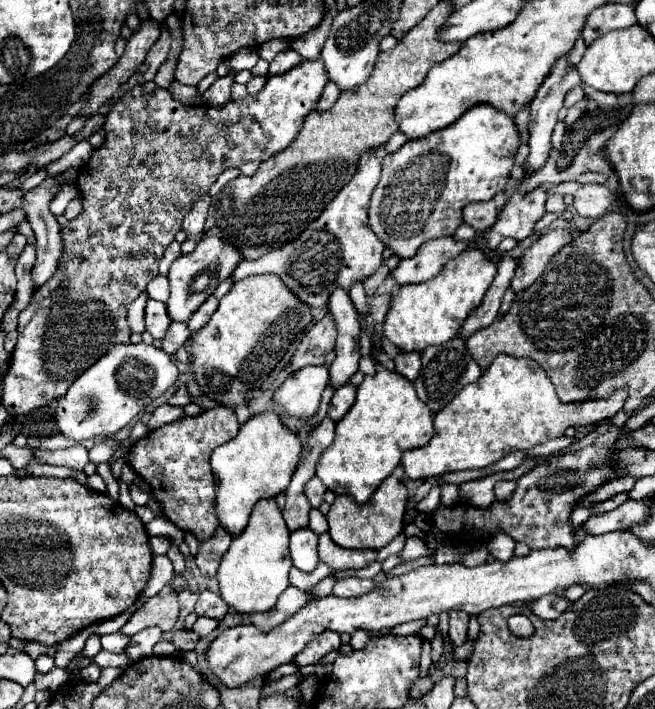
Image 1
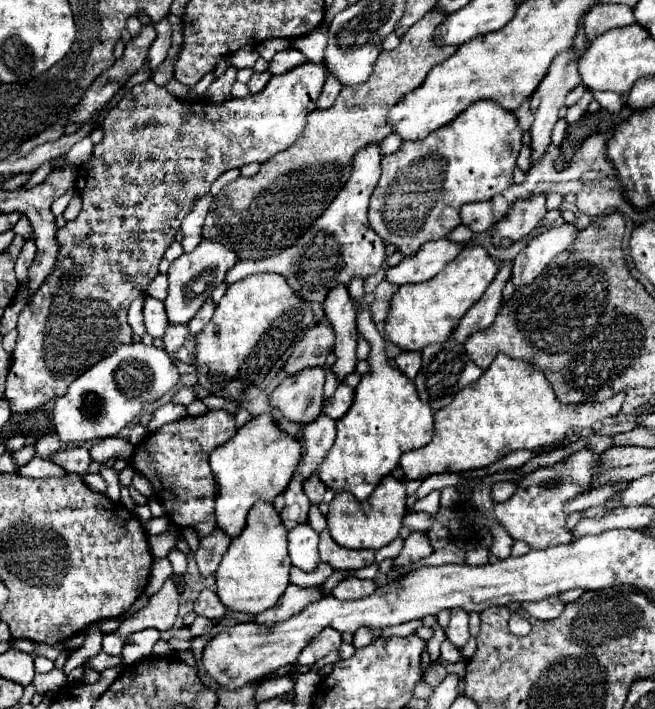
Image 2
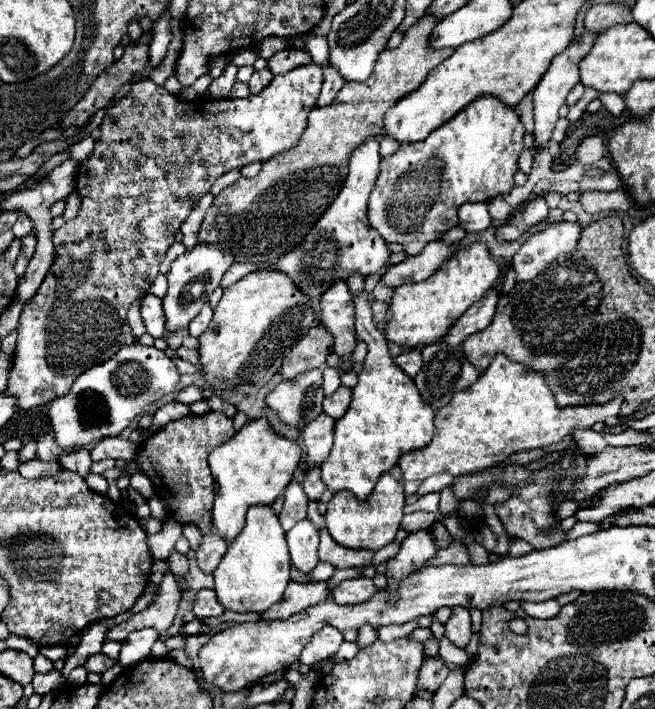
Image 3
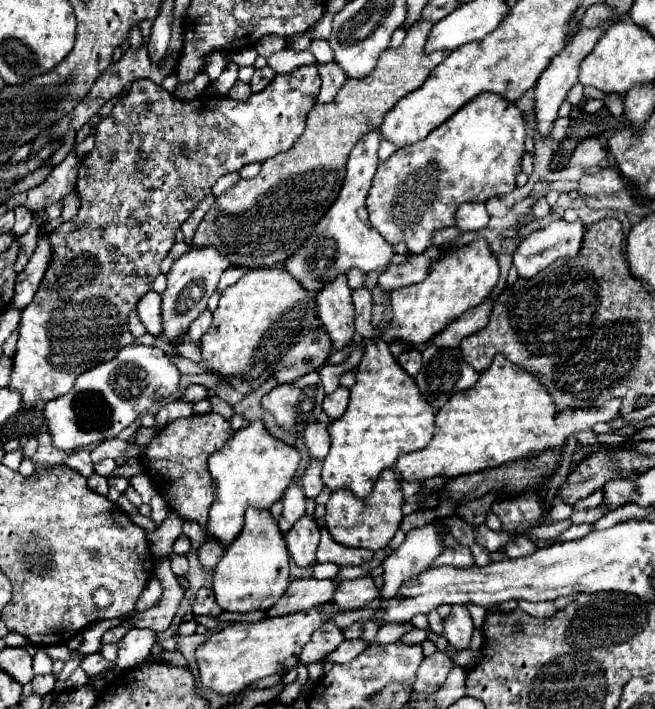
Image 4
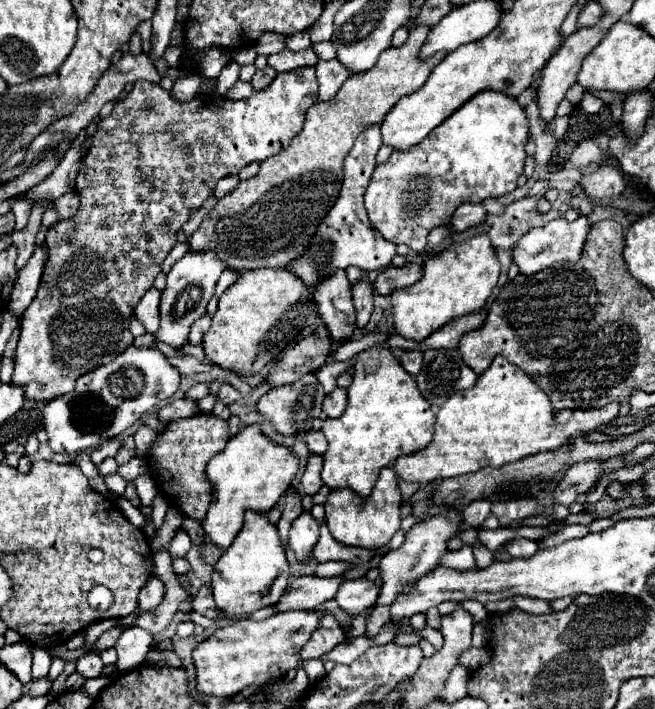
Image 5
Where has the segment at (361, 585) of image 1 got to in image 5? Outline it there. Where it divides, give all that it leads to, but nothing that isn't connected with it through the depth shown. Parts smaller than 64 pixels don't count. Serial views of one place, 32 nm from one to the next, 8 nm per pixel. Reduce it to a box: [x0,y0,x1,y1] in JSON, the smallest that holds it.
[336,578,378,616]

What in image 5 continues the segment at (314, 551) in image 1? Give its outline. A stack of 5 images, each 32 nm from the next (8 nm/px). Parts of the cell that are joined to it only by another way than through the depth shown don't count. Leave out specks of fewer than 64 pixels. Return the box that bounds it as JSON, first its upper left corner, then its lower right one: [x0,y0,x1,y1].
[288,510,318,560]

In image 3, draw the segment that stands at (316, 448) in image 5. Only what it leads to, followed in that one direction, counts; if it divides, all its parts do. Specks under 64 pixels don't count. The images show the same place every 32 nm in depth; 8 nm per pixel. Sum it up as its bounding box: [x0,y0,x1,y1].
[302,414,334,468]

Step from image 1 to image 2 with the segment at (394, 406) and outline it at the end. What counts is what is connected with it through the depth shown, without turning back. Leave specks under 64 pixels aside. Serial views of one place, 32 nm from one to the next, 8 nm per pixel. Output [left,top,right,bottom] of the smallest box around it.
[318,300,434,500]

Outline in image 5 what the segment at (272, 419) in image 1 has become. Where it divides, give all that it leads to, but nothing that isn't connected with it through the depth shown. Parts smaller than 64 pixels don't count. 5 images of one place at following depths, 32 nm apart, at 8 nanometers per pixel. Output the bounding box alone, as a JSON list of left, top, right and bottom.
[202,426,298,550]

